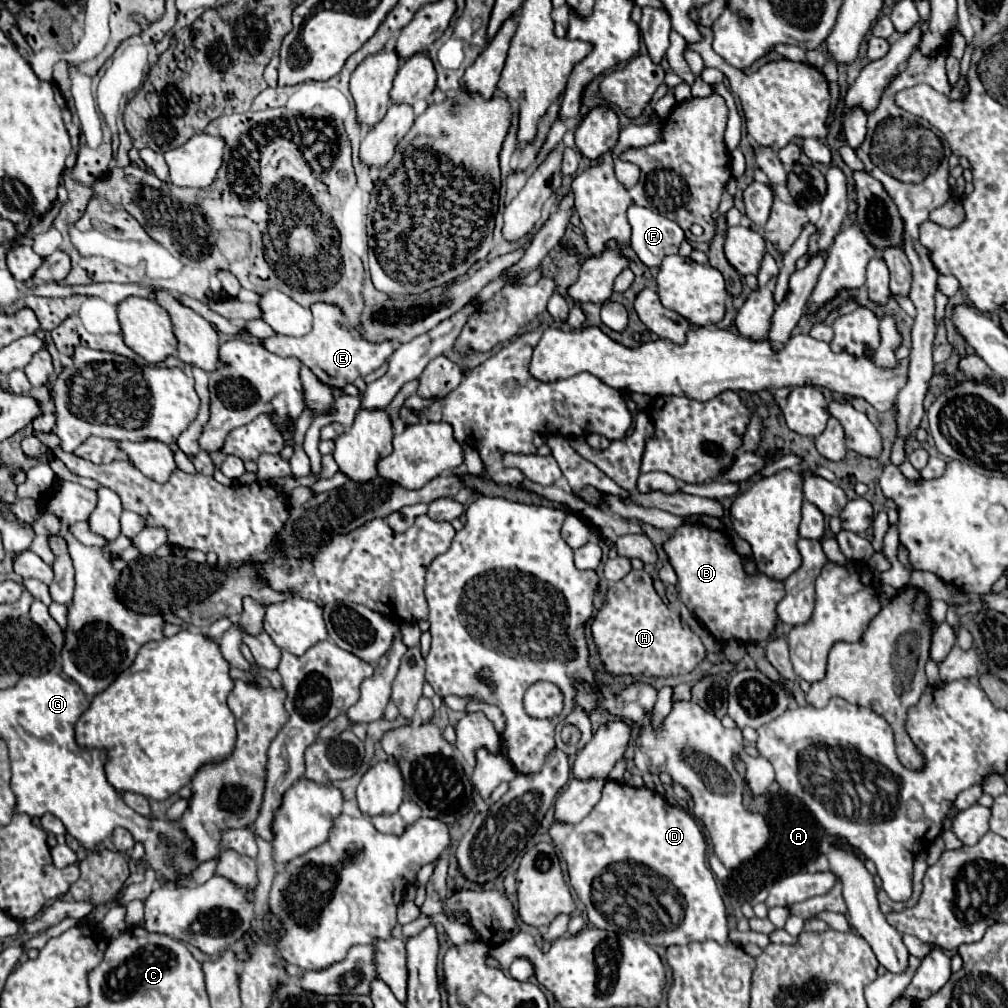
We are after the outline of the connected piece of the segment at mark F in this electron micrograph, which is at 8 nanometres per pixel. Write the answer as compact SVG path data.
M631 206L627 210L627 218L629 218L631 230L633 230L633 234L631 234L631 248L635 250L635 254L639 256L639 260L647 268L657 268L667 254L677 254L679 244L685 240L683 230L679 228L679 224L675 224L673 220L667 220L665 216L655 214L655 212L647 210L647 208Z

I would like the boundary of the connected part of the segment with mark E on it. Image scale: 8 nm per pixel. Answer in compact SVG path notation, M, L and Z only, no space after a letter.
M319 302L319 304L311 306L311 312L313 312L313 328L307 336L301 336L301 338L273 336L273 338L267 338L263 344L269 352L273 352L277 356L299 358L327 386L343 390L345 384L355 382L359 376L367 376L367 374L375 372L395 352L393 342L369 344L369 342L361 340L359 334L345 324L345 316L337 306Z

